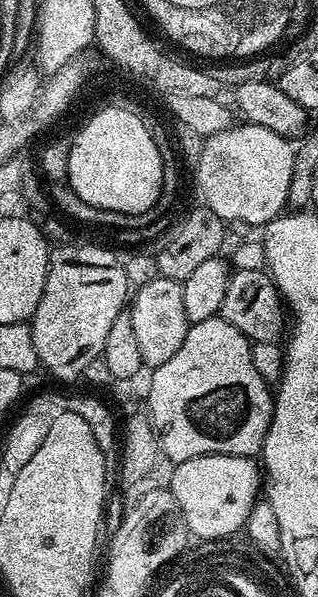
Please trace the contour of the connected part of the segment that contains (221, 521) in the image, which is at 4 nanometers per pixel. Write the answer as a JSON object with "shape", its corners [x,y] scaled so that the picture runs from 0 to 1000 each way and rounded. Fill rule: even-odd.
{"shape":[[[623,764],[550,777],[531,816],[544,834],[557,834],[557,848],[569,848],[604,899],[626,905],[726,901],[748,884],[755,889],[774,879],[783,854],[808,843],[821,784],[783,764]]]}

